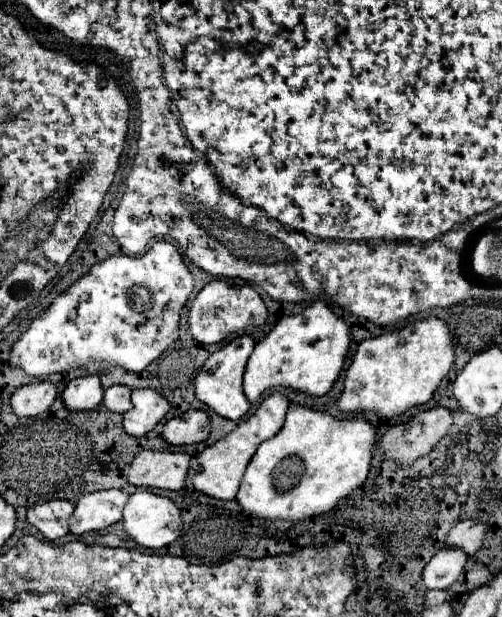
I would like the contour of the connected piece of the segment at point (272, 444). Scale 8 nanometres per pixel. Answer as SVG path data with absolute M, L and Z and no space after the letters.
M290 402L286 422L282 430L262 442L252 456L240 490L236 494L238 504L246 514L254 514L266 520L306 520L316 514L330 512L336 502L348 496L354 488L362 486L368 472L370 462L376 450L376 428L366 418L336 418L322 410L312 410L300 404Z

